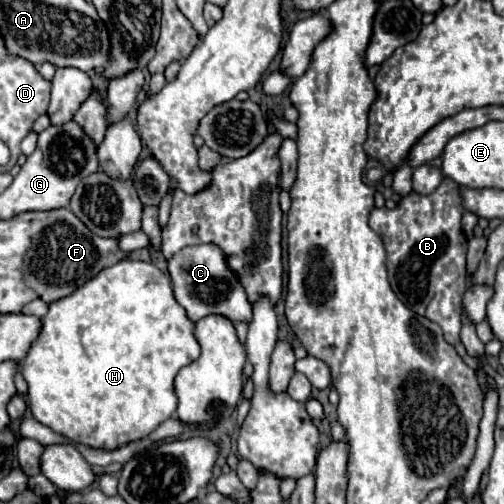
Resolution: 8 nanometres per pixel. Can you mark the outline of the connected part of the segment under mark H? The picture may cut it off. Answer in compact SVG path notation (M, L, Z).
M120 260L48 308L38 338L20 362L22 376L28 384L28 404L38 422L74 444L116 450L148 436L160 422L174 414L174 376L182 366L192 362L192 354L200 354L200 346L194 338L194 324L176 302L172 282L166 274L150 262Z

